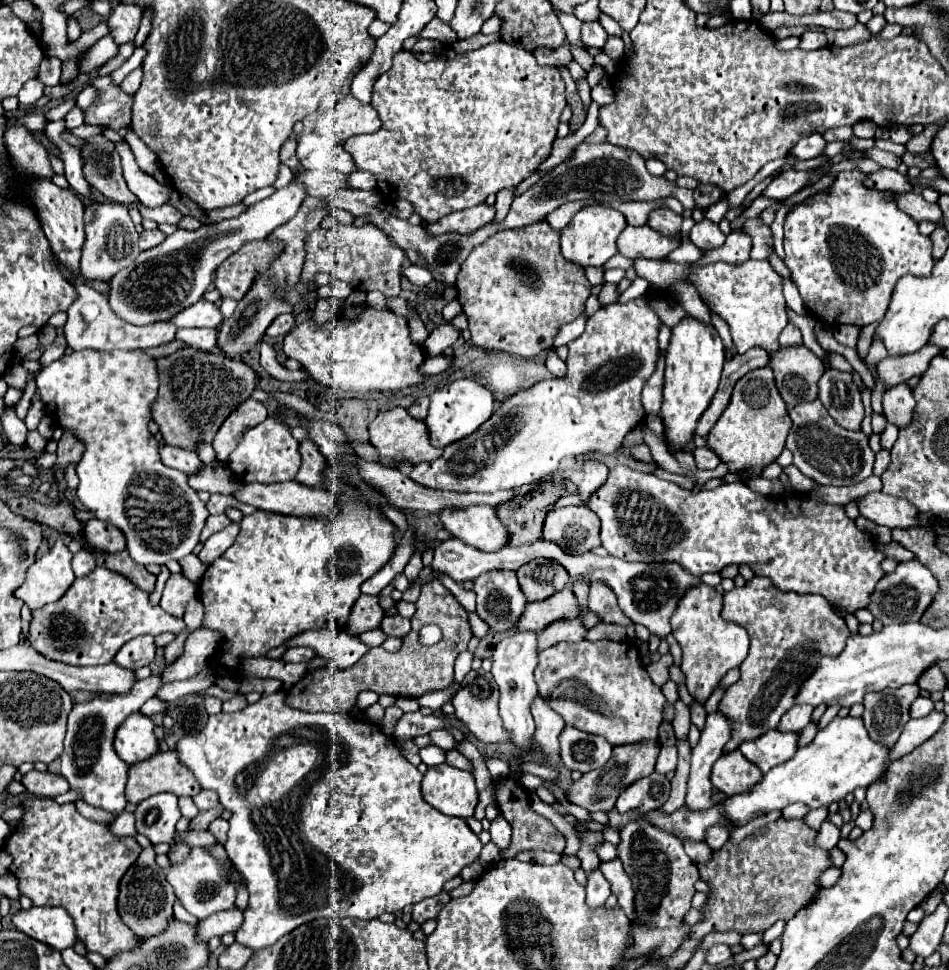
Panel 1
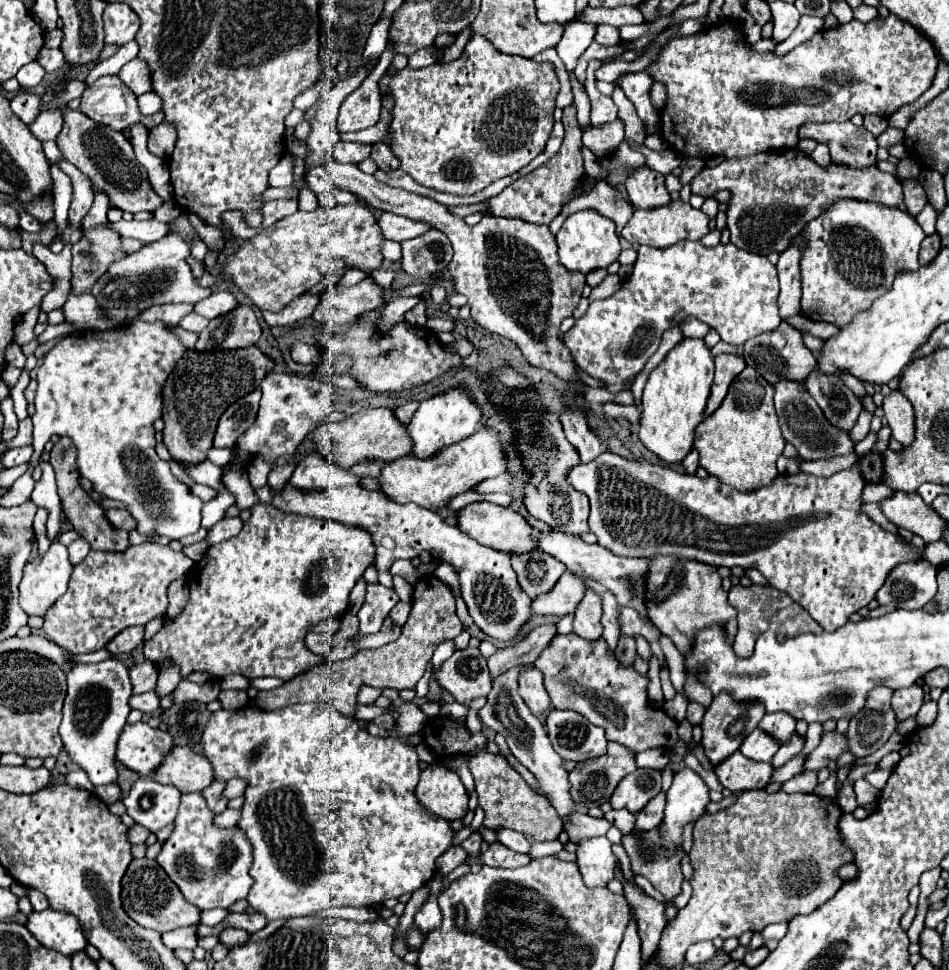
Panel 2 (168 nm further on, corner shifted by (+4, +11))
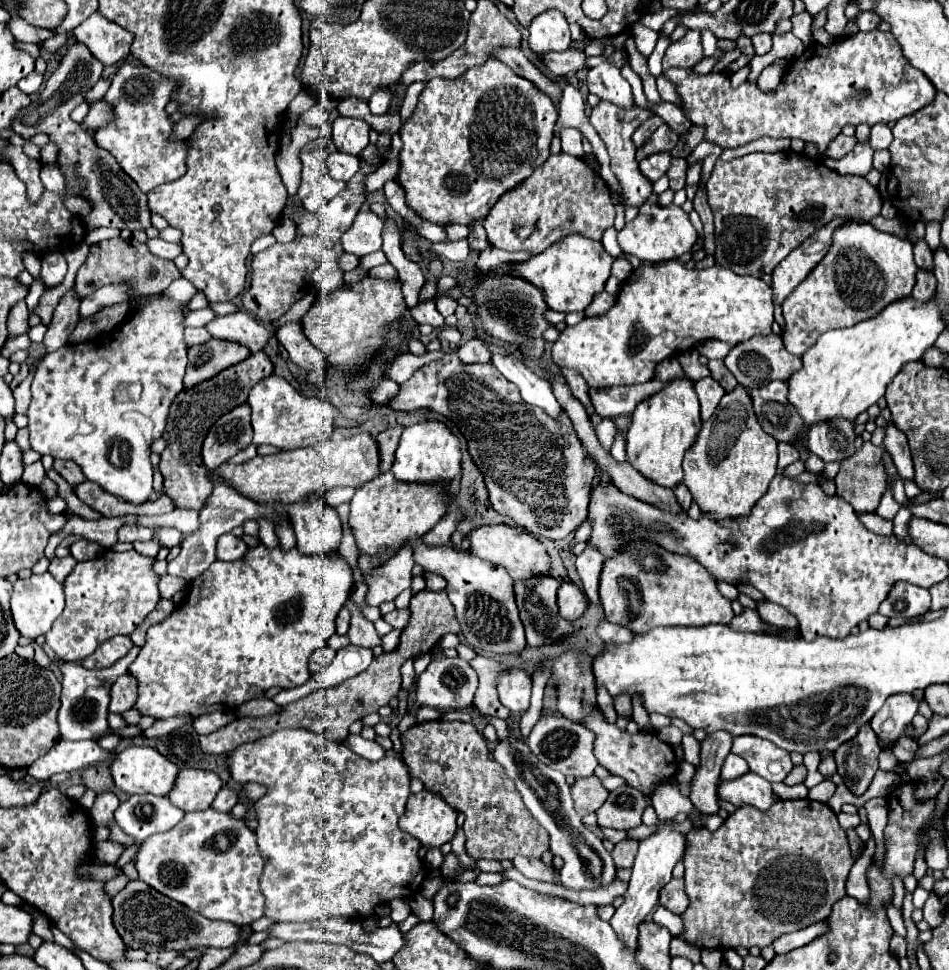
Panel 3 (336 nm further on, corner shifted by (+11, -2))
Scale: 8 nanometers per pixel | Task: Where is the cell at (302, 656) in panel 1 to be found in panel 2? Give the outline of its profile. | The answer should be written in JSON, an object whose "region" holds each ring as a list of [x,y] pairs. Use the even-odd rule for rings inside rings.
{"region":[[[308,633],[306,647],[316,655],[326,657],[330,647],[332,647],[332,633]]]}

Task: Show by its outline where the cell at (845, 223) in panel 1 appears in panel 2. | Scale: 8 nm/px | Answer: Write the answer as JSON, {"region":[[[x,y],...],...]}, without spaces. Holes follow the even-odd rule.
{"region":[[[842,199],[836,201],[824,215],[810,221],[802,237],[792,239],[792,245],[802,247],[802,301],[800,313],[810,321],[824,321],[832,325],[846,325],[856,313],[866,311],[878,297],[892,289],[892,283],[900,271],[914,271],[920,267],[918,251],[924,239],[924,231],[910,213],[900,209],[888,209],[884,205]]]}

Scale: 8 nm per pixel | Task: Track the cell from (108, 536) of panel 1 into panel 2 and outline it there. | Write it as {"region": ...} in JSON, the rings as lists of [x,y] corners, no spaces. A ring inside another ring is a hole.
{"region":[[[108,509],[106,511],[108,521],[116,527],[116,529],[124,529],[124,531],[132,531],[136,527],[136,519],[126,511],[126,509]]]}

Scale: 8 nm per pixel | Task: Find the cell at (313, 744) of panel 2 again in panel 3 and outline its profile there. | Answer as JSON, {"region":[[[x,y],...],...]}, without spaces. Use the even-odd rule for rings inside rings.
{"region":[[[285,728],[285,730],[277,730],[269,736],[263,736],[255,742],[247,742],[247,744],[241,744],[239,748],[235,748],[231,754],[227,754],[227,770],[237,784],[257,782],[267,788],[265,796],[261,796],[255,802],[255,814],[257,814],[255,836],[257,836],[259,854],[265,860],[265,866],[261,872],[261,886],[259,886],[265,896],[265,912],[263,912],[265,918],[275,920],[275,922],[315,922],[315,920],[337,918],[337,916],[349,918],[349,920],[363,920],[373,914],[373,908],[377,904],[387,904],[393,898],[409,898],[411,894],[415,896],[421,890],[421,884],[427,878],[427,866],[419,858],[421,842],[399,828],[399,818],[403,816],[405,802],[411,794],[411,788],[409,788],[411,774],[399,756],[385,756],[377,762],[369,762],[369,760],[357,756],[355,752],[351,752],[343,742],[325,740],[317,732],[305,730],[305,728]]]}

